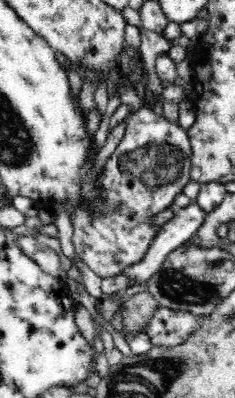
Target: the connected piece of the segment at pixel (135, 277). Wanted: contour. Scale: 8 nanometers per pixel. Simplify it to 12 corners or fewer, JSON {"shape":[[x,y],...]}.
{"shape":[[196,203],[172,205],[144,257],[125,267],[129,287],[159,270],[167,253],[189,241],[207,217]]}

